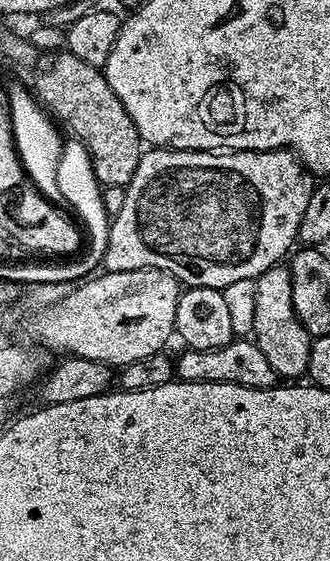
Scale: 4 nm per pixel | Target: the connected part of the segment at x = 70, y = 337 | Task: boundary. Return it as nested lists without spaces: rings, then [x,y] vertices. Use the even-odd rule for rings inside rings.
[[[152,267],[136,271],[103,271],[80,282],[76,287],[79,287],[76,291],[69,292],[52,307],[45,308],[31,327],[36,341],[39,342],[36,344],[42,345],[48,352],[63,351],[59,353],[66,353],[77,359],[101,361],[112,369],[118,369],[127,363],[141,361],[141,357],[163,351],[166,343],[173,339],[181,284],[169,273]]]

